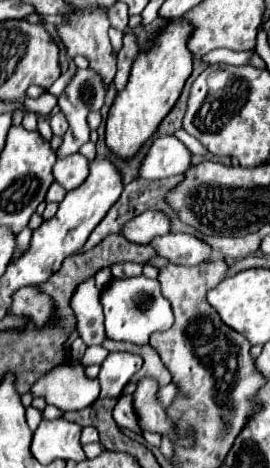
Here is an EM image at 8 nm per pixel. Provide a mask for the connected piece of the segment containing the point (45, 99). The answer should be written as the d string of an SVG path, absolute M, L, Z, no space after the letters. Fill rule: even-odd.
M41 94L39 98L27 98L25 106L35 114L49 114L57 104L57 98L53 94Z

